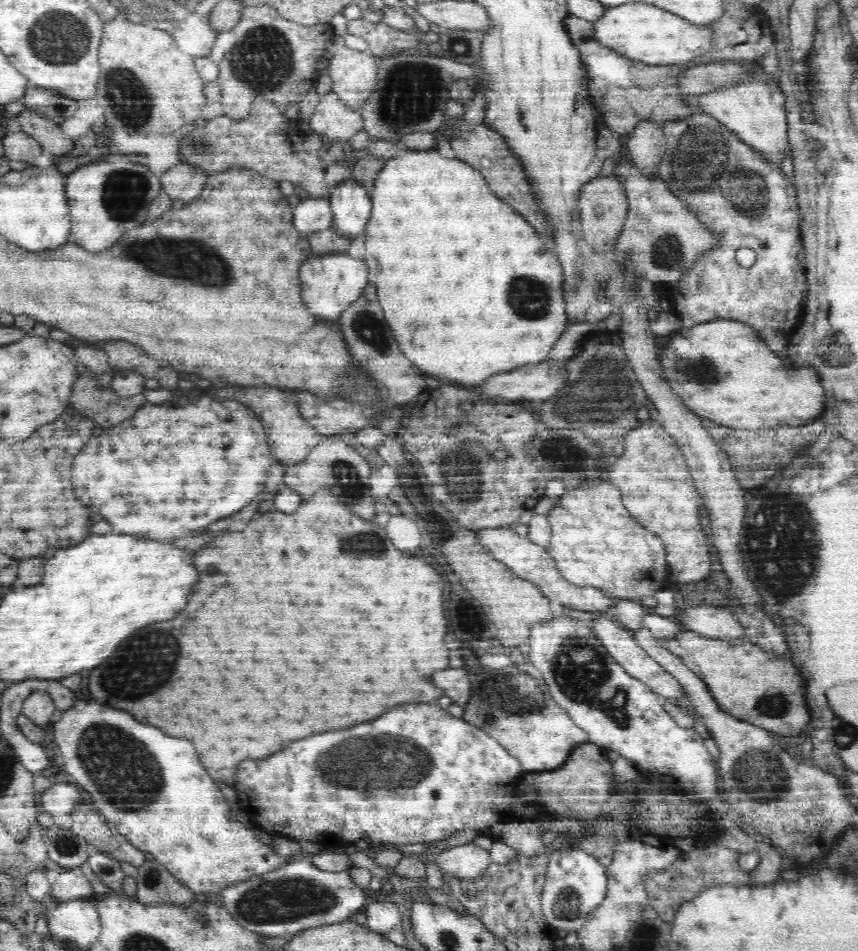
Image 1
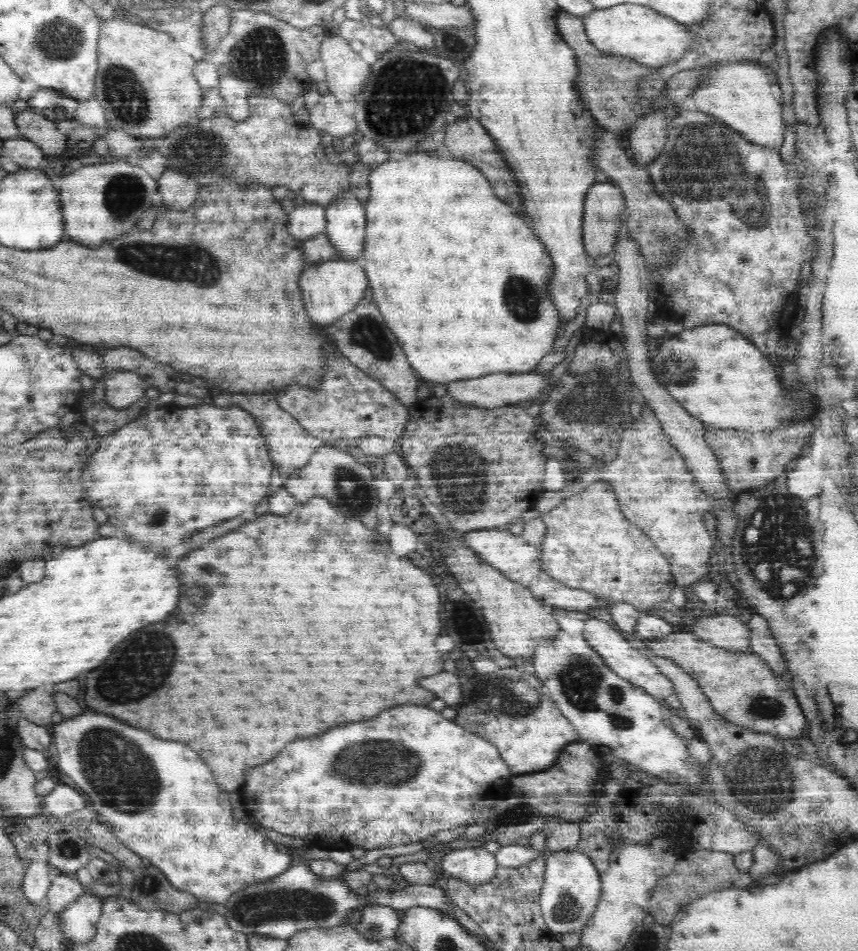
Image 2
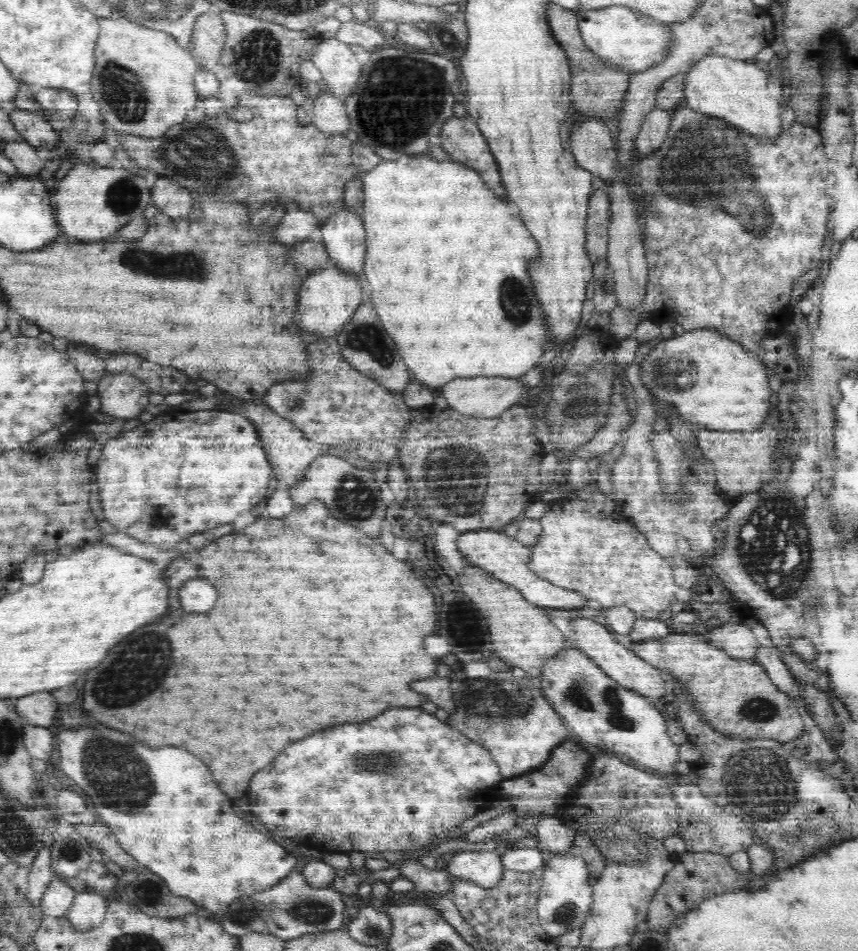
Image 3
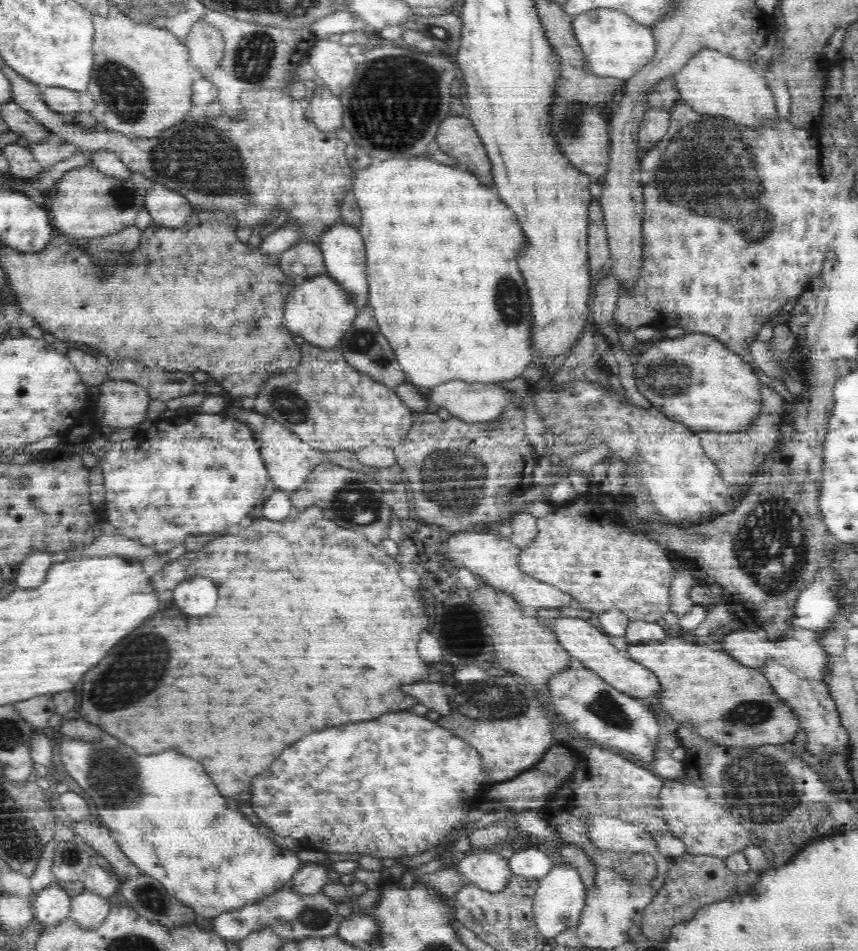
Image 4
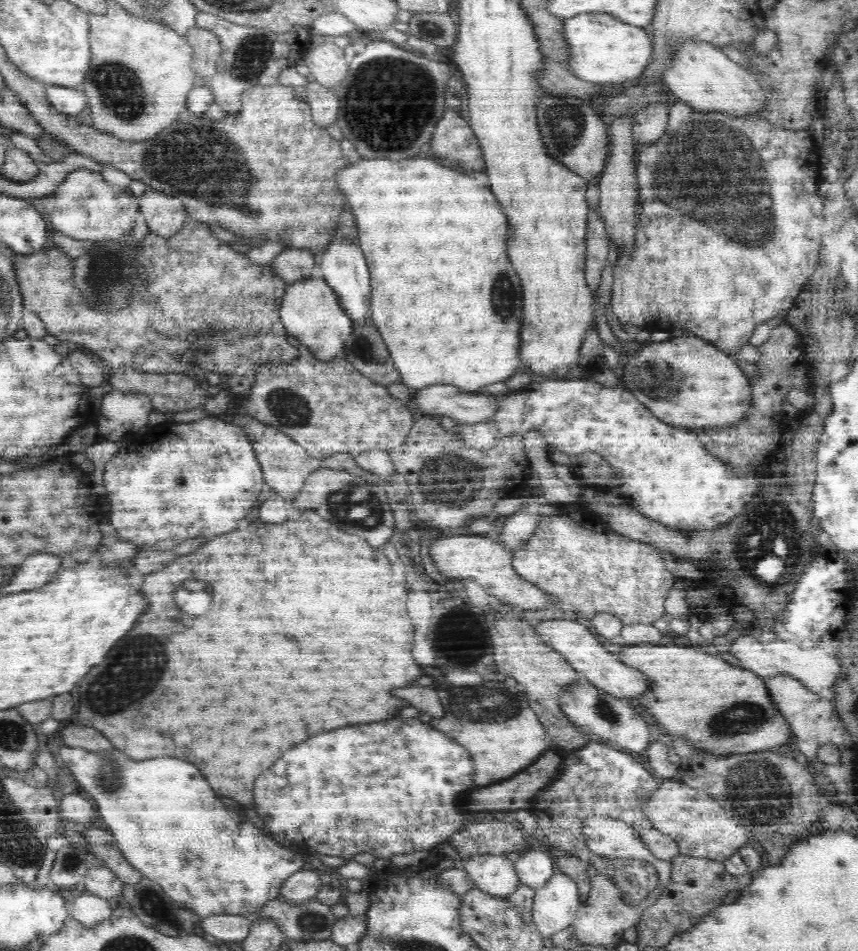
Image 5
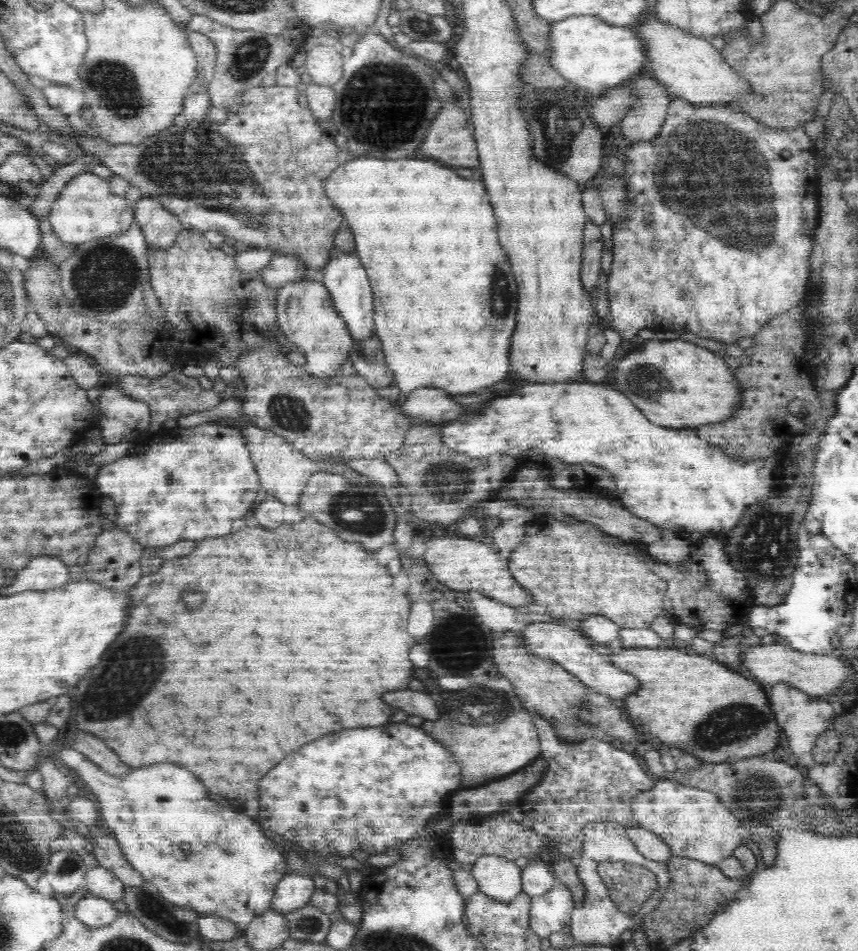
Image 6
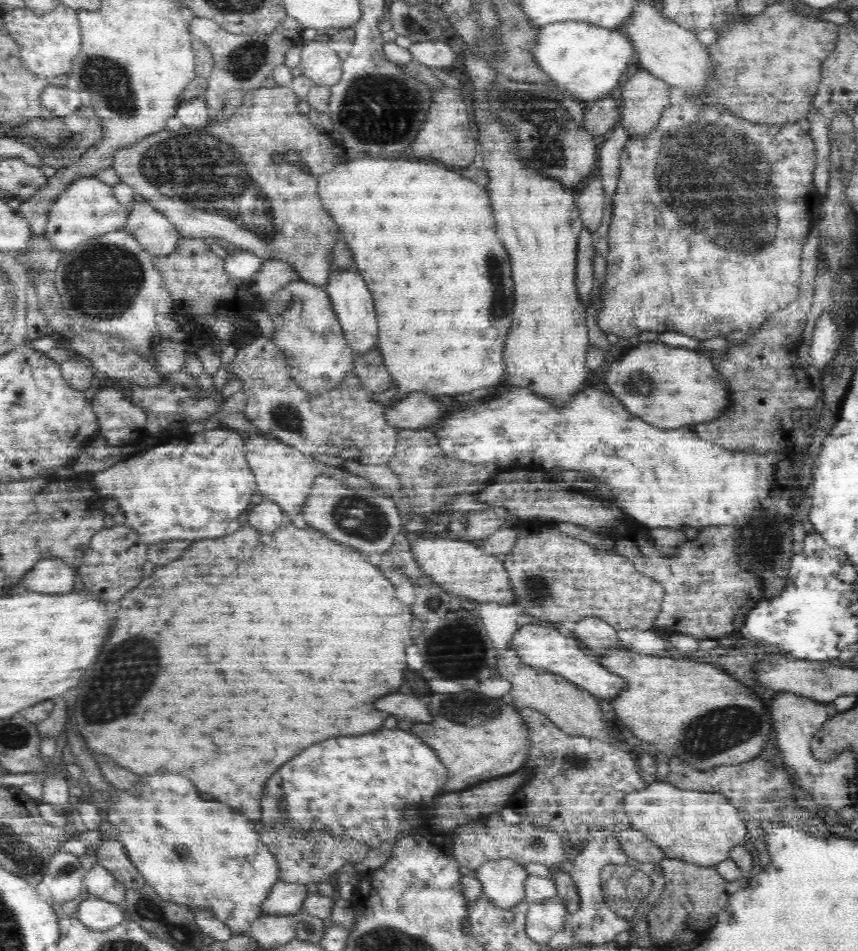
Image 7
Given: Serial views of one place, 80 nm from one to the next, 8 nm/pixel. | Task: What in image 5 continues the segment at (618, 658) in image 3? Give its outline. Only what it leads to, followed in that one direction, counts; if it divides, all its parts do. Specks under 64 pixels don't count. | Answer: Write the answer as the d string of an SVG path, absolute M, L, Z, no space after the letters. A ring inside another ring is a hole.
M551 619L541 622L534 622L534 627L538 635L542 637L544 643L548 643L554 650L560 651L564 655L566 662L573 667L582 677L586 677L590 682L598 687L602 687L610 694L618 698L640 697L646 690L650 690L652 681L644 671L637 667L632 667L628 663L618 659L616 653L606 652L602 644L598 642L598 634L588 630L586 626L578 624L576 620Z

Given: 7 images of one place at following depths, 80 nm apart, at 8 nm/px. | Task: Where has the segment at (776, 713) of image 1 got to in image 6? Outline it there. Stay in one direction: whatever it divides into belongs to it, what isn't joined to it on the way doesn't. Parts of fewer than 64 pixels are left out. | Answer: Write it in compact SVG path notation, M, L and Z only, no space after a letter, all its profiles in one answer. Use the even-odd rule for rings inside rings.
M620 648L609 655L609 662L612 662L620 670L629 671L630 674L633 674L638 679L638 682L641 682L640 689L636 693L629 694L622 699L623 705L630 718L633 718L633 721L637 722L638 726L641 726L642 734L646 734L646 738L649 741L656 742L656 745L662 750L667 751L670 747L678 747L682 748L684 752L690 752L690 754L696 755L702 762L734 762L735 759L752 758L754 754L771 753L772 748L776 748L776 742L780 740L781 727L778 726L777 718L772 712L769 699L766 696L765 686L760 682L756 683L751 679L747 679L742 674L732 672L723 664L708 660L708 657L704 658L704 656L696 656L696 654L684 654L684 652L678 652L678 649Z

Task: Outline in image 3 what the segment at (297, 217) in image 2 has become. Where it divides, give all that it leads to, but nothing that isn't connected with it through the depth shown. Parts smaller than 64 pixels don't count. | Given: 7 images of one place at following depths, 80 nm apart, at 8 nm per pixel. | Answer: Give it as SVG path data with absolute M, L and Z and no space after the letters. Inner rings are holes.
M301 208L293 212L286 212L278 226L278 239L289 246L295 246L304 241L315 228L320 228L317 216Z

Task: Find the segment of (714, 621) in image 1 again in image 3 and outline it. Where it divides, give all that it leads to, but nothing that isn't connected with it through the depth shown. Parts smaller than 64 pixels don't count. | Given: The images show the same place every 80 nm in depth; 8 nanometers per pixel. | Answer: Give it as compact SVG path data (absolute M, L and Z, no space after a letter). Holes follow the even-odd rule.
M726 623L716 627L713 631L710 631L703 635L703 637L709 637L709 642L718 646L720 649L724 649L729 655L738 659L756 659L755 652L755 638L753 630L748 625L741 623Z

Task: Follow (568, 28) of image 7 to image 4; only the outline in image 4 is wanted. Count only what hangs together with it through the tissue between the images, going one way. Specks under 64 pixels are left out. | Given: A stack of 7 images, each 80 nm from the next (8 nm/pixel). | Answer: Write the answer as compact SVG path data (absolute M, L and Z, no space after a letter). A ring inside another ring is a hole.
M595 9L576 15L573 22L573 33L578 40L578 45L582 48L582 53L588 60L589 73L597 76L621 78L627 81L654 60L657 50L657 39L653 37L652 26L636 23L630 19L630 16L618 10Z

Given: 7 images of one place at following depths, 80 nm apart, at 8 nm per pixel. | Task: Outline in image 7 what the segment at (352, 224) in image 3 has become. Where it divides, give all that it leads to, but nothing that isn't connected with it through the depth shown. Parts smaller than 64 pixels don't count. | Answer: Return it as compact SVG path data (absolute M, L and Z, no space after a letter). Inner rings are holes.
M340 268L340 269L346 269L346 272L334 272L332 276L327 276L327 291L330 297L330 300L333 304L333 311L337 314L338 320L341 323L341 329L343 330L343 333L345 334L345 339L349 343L349 347L353 350L353 352L356 354L368 354L370 350L374 350L376 346L379 346L378 342L378 324L376 324L376 316L374 316L374 308L372 308L372 296L370 296L370 292L368 292L368 288L366 288L366 284L364 284L364 280L362 280L362 276L358 274L358 272L354 272L351 268Z

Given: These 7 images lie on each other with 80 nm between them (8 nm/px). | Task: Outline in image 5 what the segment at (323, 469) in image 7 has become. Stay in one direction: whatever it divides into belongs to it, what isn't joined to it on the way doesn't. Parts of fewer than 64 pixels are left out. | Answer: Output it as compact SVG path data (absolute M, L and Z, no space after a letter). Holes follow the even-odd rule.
M235 415L232 422L242 427L252 441L258 463L261 464L262 475L265 476L265 482L272 493L280 495L286 501L296 499L306 480L316 470L322 468L334 468L334 470L350 472L350 474L356 474L356 476L364 476L368 480L368 472L358 467L358 464L354 461L354 456L348 452L338 452L328 459L318 459L314 455L310 455L296 439L290 438L278 427L261 422L260 419L252 418L249 415Z

